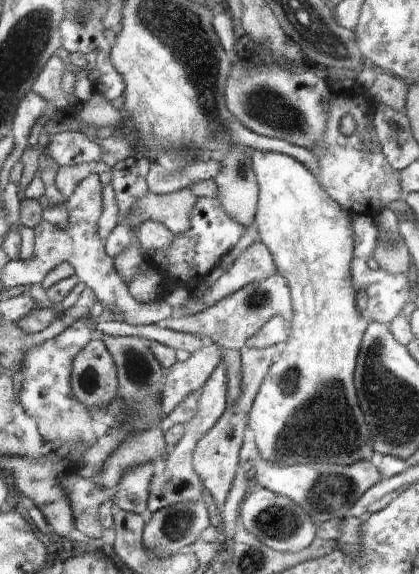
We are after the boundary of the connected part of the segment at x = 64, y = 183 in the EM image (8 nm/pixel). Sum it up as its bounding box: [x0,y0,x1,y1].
[55,158,112,198]

